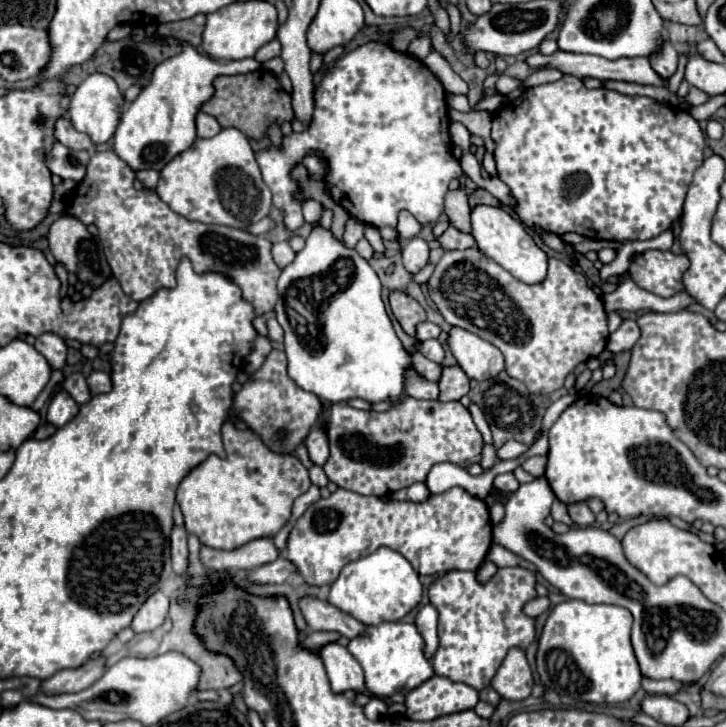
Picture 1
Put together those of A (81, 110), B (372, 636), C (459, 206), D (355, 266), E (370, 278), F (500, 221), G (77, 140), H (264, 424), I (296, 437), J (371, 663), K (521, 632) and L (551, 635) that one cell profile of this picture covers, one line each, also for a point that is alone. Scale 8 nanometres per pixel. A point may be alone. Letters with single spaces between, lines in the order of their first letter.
A
B J
C
D E
F
G
H I
K
L

